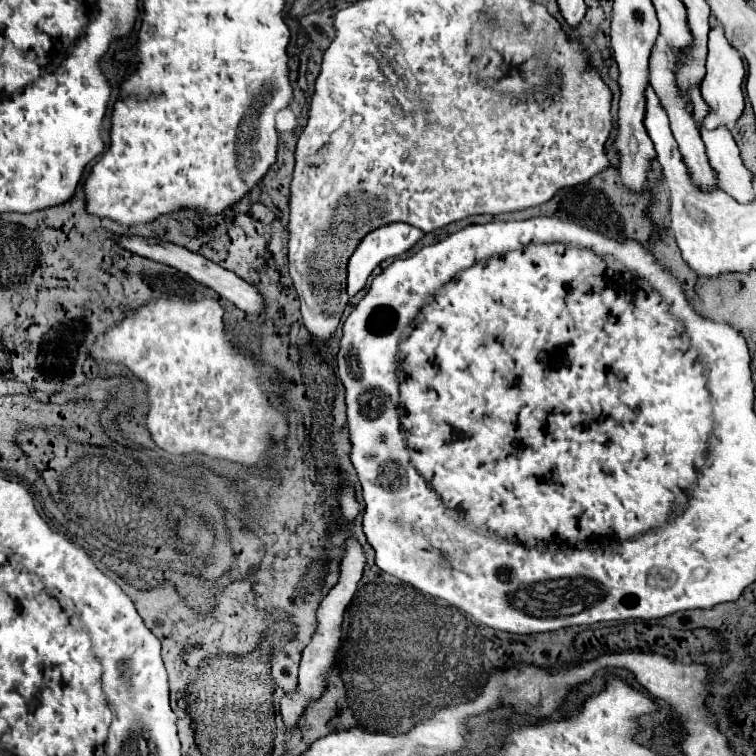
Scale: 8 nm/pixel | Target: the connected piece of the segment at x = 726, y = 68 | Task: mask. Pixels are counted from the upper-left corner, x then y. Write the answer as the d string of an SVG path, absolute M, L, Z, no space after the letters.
M716 27L710 31L708 35L708 59L706 59L706 77L700 85L700 93L702 99L706 101L706 105L710 107L710 113L702 119L702 127L712 131L716 127L728 127L732 129L734 123L738 121L738 117L742 115L742 79L746 75L744 71L744 63L738 55L738 51L728 43L728 39L724 37L722 27Z

